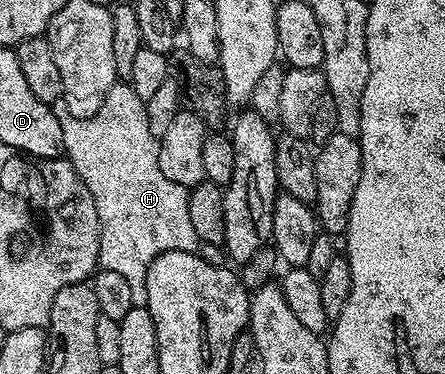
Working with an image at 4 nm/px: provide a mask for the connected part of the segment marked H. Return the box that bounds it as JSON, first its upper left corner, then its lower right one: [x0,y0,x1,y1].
[53,81,200,307]

